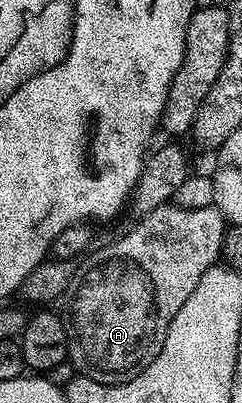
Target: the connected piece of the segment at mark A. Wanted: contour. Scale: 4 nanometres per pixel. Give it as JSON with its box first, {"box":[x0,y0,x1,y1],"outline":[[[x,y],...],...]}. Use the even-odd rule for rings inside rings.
{"box":[65,204,225,386],"outline":[[[168,204],[159,207],[159,209],[153,212],[142,215],[136,222],[139,223],[137,223],[128,234],[121,235],[116,242],[111,242],[108,246],[101,247],[100,250],[92,249],[90,253],[82,259],[84,262],[81,263],[79,267],[77,265],[74,267],[69,283],[71,311],[65,314],[65,345],[67,347],[67,356],[70,365],[75,365],[74,373],[76,375],[88,378],[94,382],[100,382],[103,386],[123,386],[126,382],[132,382],[135,378],[138,378],[140,374],[144,374],[145,371],[149,369],[153,364],[153,360],[161,352],[163,341],[169,332],[169,324],[173,320],[173,316],[177,316],[181,304],[185,304],[185,300],[189,300],[189,296],[193,296],[193,288],[197,288],[197,280],[201,280],[201,276],[205,276],[205,272],[212,269],[212,267],[218,263],[215,261],[220,261],[221,258],[223,235],[225,233],[225,219],[223,215],[215,209],[214,205],[197,208],[196,210],[182,210],[177,205]]]}

